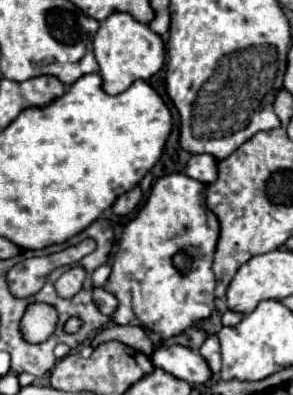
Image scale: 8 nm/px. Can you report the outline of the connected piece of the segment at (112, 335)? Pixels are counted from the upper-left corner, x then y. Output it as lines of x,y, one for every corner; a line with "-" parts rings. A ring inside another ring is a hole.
115,324
111,328
105,328
93,338
93,346
99,346
99,344
109,342
109,340
119,340
119,342
143,352
145,356
149,356
155,348
151,338
147,336
145,328
141,328
141,326
119,326
119,324

